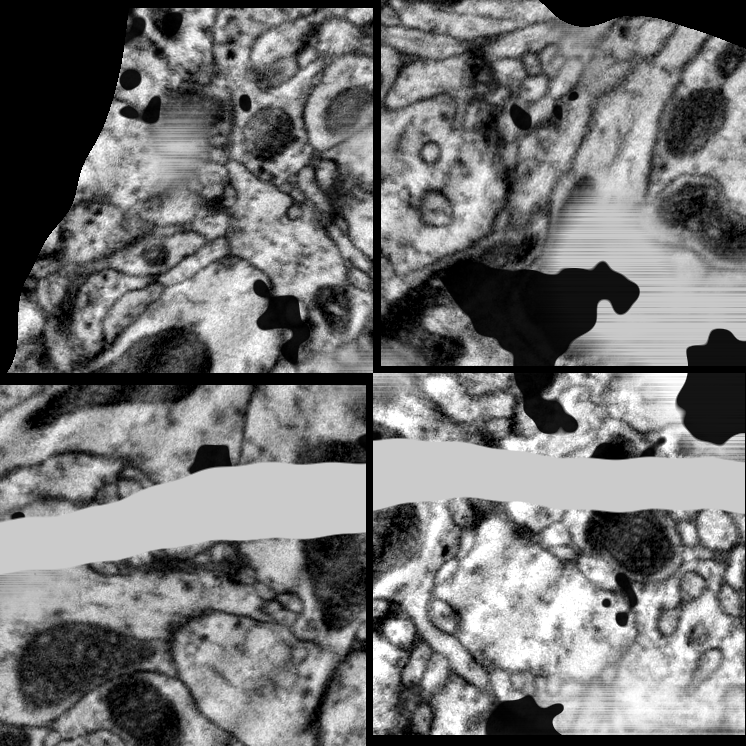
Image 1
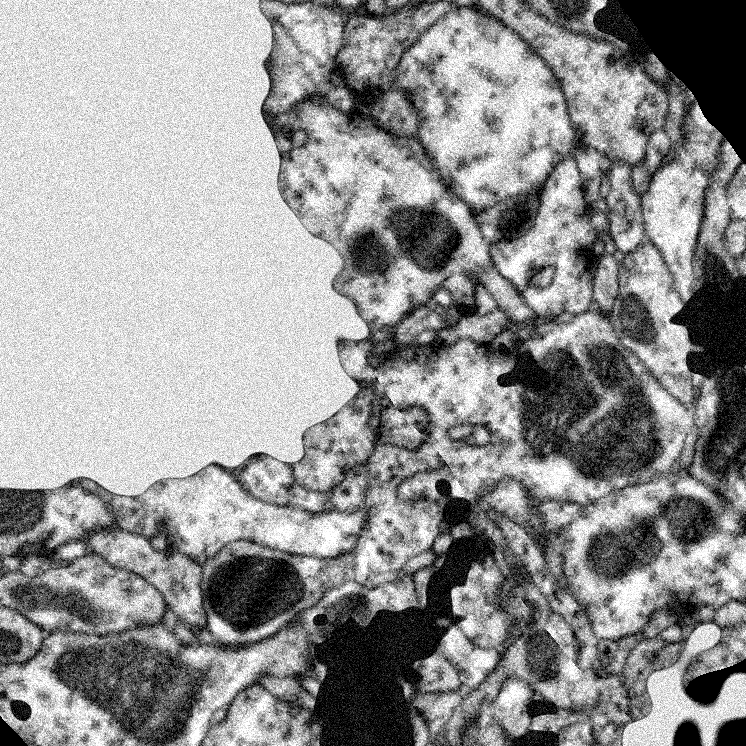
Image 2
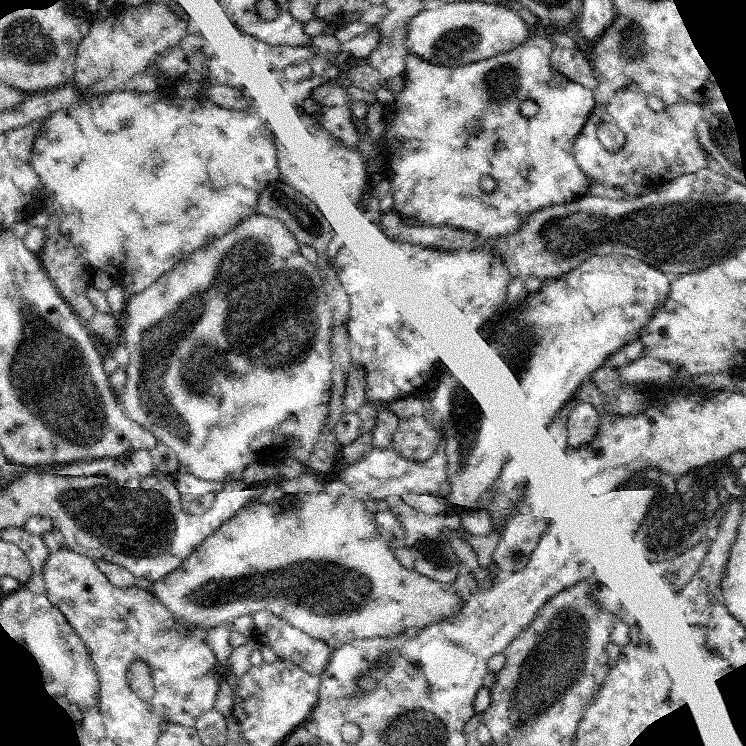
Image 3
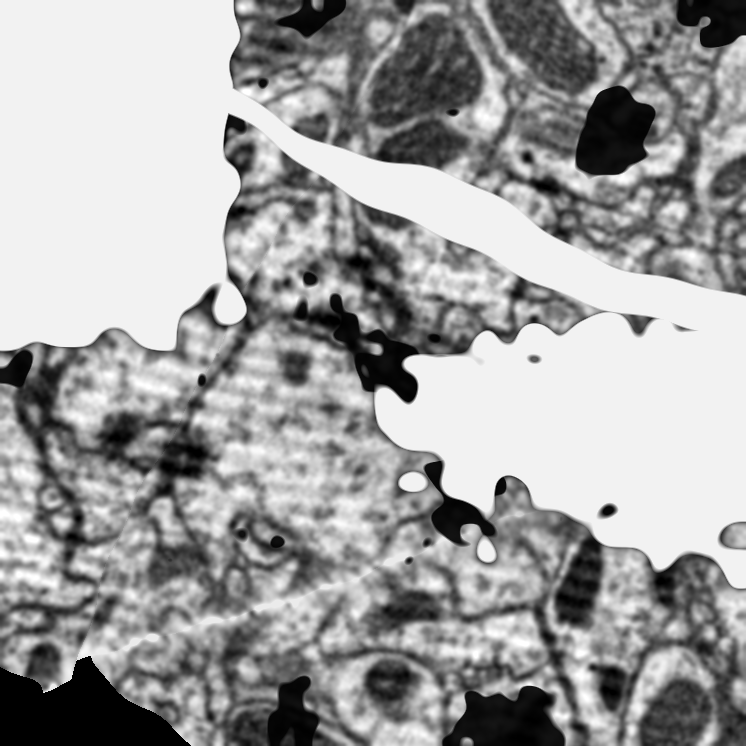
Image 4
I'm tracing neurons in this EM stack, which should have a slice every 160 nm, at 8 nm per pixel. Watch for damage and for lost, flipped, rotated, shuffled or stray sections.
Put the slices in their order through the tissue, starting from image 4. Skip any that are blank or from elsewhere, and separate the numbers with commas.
4, 2, 3, 1

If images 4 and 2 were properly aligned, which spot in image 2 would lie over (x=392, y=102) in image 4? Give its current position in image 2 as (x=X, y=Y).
(x=607, y=381)

